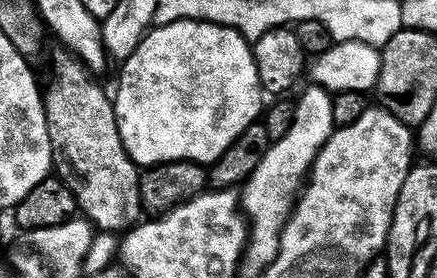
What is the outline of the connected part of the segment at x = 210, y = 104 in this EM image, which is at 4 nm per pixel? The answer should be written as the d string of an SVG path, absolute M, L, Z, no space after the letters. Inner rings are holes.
M187 19L184 21L173 21L167 25L154 25L149 31L142 34L134 52L130 53L121 62L122 74L118 77L118 90L113 91L114 114L118 124L118 134L124 143L126 153L132 158L135 165L139 167L153 167L165 165L168 161L197 161L199 163L213 163L225 149L246 130L249 125L255 124L263 112L262 97L264 90L260 83L260 75L256 71L256 59L251 42L243 37L236 29L230 29L226 25L218 25L215 21L199 21Z

